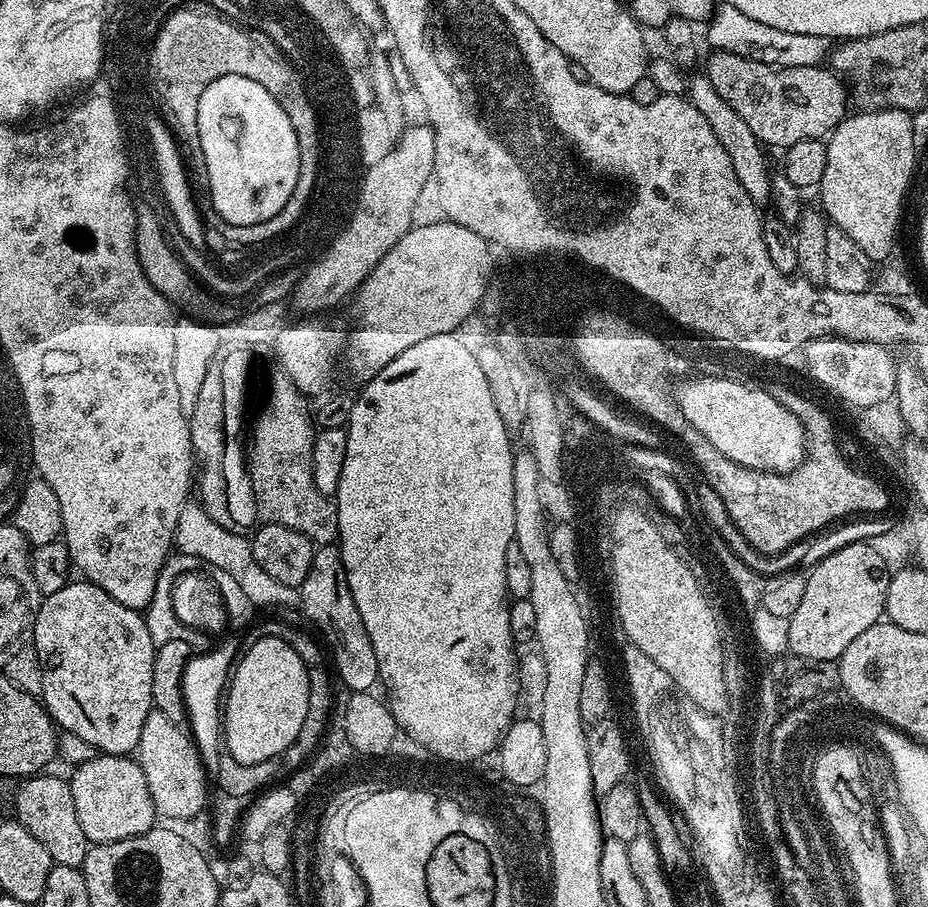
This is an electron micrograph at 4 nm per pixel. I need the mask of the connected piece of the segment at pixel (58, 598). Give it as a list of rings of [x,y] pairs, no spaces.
[[[69,582],[65,588],[58,590],[58,594],[50,594],[40,601],[40,609],[36,615],[30,641],[31,647],[36,649],[38,662],[42,666],[40,696],[45,708],[54,708],[54,714],[60,714],[60,710],[66,710],[68,718],[78,718],[82,724],[79,737],[82,738],[82,742],[90,742],[90,746],[94,746],[97,753],[105,756],[126,756],[135,753],[136,747],[140,745],[142,725],[146,723],[146,714],[154,711],[152,707],[152,667],[154,666],[157,645],[153,644],[150,638],[147,619],[137,609],[122,606],[122,602],[114,602],[114,598],[110,598],[110,594],[106,594],[106,590],[102,590],[97,584],[79,583]]]

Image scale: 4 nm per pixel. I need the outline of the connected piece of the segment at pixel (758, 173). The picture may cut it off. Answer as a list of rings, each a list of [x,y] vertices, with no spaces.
[[[700,74],[690,78],[687,83],[686,94],[696,110],[701,111],[702,116],[710,124],[710,128],[717,135],[718,142],[722,143],[722,148],[730,157],[733,163],[734,174],[738,177],[738,182],[745,187],[752,201],[757,204],[767,203],[771,197],[771,169],[768,170],[768,164],[764,156],[765,149],[750,126],[739,117],[736,110],[727,105],[726,100],[715,90],[714,84],[710,82],[706,74]]]

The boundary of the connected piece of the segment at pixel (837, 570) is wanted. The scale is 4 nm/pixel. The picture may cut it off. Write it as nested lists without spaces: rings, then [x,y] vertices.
[[[860,542],[860,544],[848,544],[845,548],[822,557],[813,566],[812,572],[807,573],[807,578],[806,594],[802,594],[798,610],[794,610],[794,614],[787,619],[789,626],[787,651],[793,656],[802,658],[839,661],[846,646],[850,646],[850,642],[854,642],[854,638],[858,638],[862,630],[870,630],[870,626],[881,623],[885,615],[884,599],[888,593],[889,577],[886,575],[886,567],[877,551],[872,550],[868,543]]]

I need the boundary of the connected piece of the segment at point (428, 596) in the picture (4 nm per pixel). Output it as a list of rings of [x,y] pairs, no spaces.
[[[453,333],[434,334],[430,338],[422,338],[422,342],[414,342],[398,358],[391,360],[384,369],[371,380],[363,385],[360,396],[352,401],[352,413],[348,419],[348,437],[346,438],[346,466],[342,466],[342,478],[338,482],[334,501],[337,506],[338,526],[340,527],[338,547],[342,554],[342,562],[346,570],[346,582],[350,586],[350,594],[354,594],[354,606],[358,606],[358,614],[362,614],[362,626],[366,626],[366,634],[370,634],[370,646],[374,646],[374,658],[378,658],[378,670],[380,671],[379,683],[390,690],[391,706],[396,715],[400,717],[405,727],[409,727],[413,736],[416,736],[424,744],[428,744],[431,752],[441,752],[447,756],[473,756],[480,752],[485,752],[492,747],[492,740],[500,740],[506,734],[506,730],[512,725],[512,721],[517,719],[516,695],[518,694],[518,682],[516,681],[516,658],[517,649],[510,634],[510,614],[508,605],[510,597],[506,586],[506,550],[514,543],[514,447],[508,441],[510,431],[503,424],[499,417],[498,407],[494,404],[494,397],[490,394],[489,383],[482,374],[481,367],[478,366],[477,359],[467,351],[462,343],[459,343]]]

